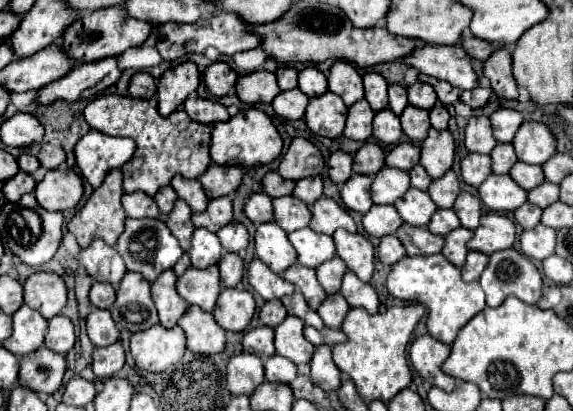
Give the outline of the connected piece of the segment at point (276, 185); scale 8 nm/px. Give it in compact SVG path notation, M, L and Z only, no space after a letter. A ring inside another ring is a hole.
M268 172L262 180L262 188L270 198L280 198L280 196L288 196L294 190L294 182L292 180L284 180L280 178L278 172Z

